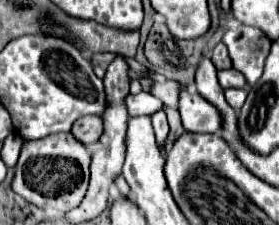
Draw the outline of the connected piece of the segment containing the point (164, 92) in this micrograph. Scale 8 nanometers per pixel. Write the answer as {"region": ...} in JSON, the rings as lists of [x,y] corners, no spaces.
{"region":[[[165,81],[165,85],[155,85],[149,91],[153,97],[161,99],[167,107],[177,107],[177,93],[175,93],[175,81]]]}

